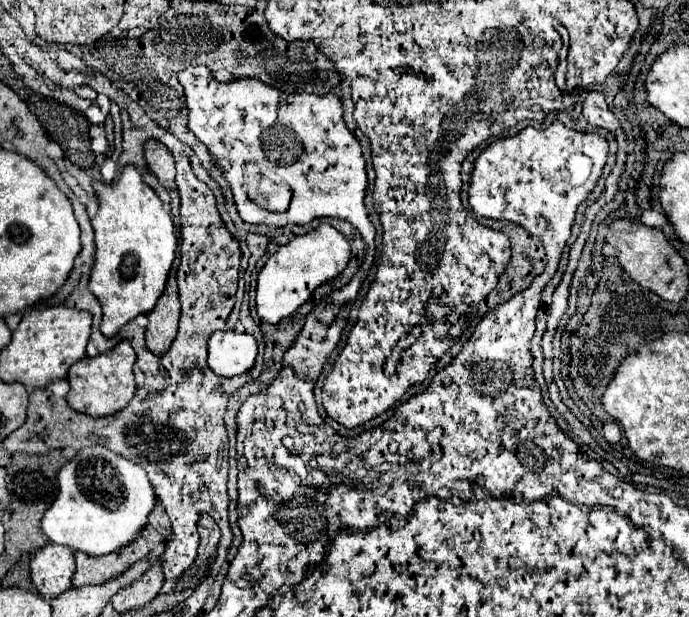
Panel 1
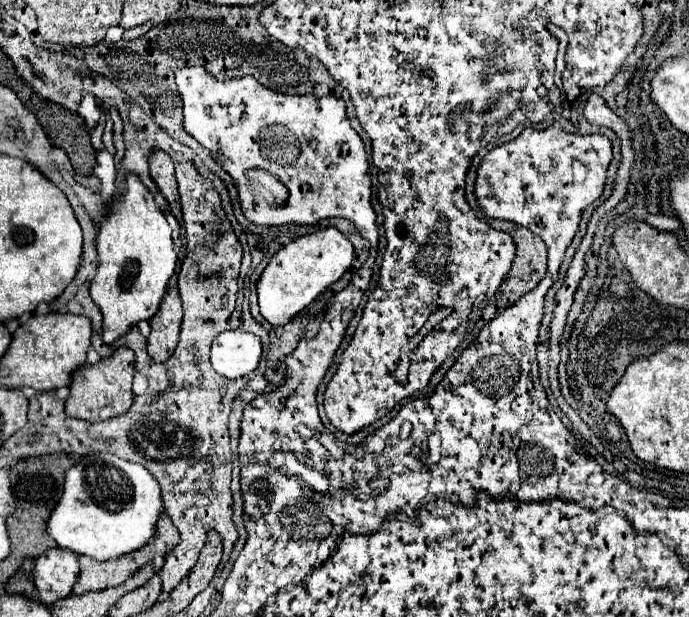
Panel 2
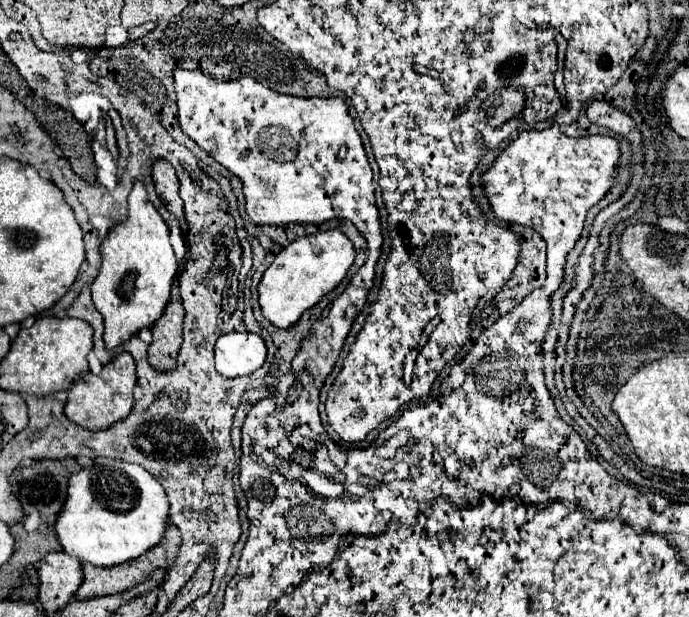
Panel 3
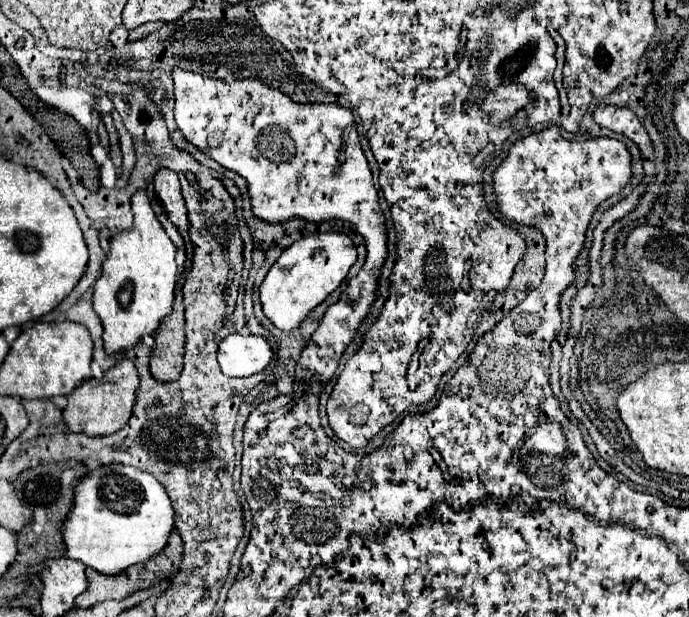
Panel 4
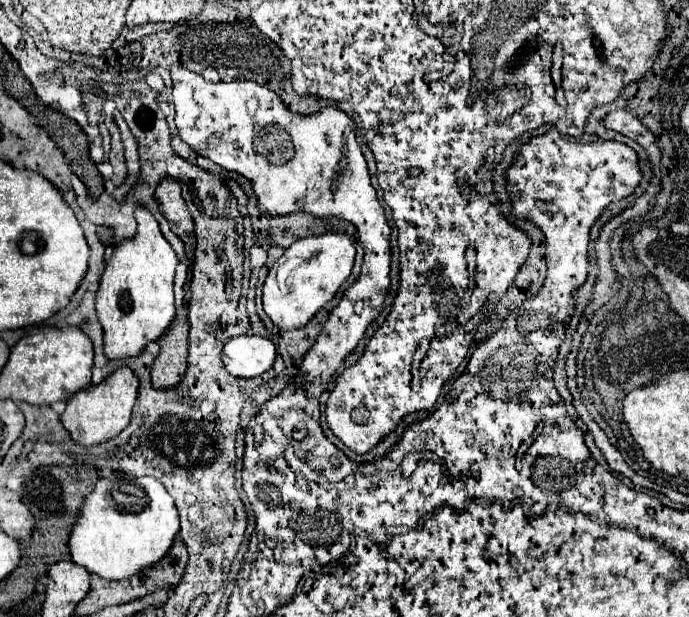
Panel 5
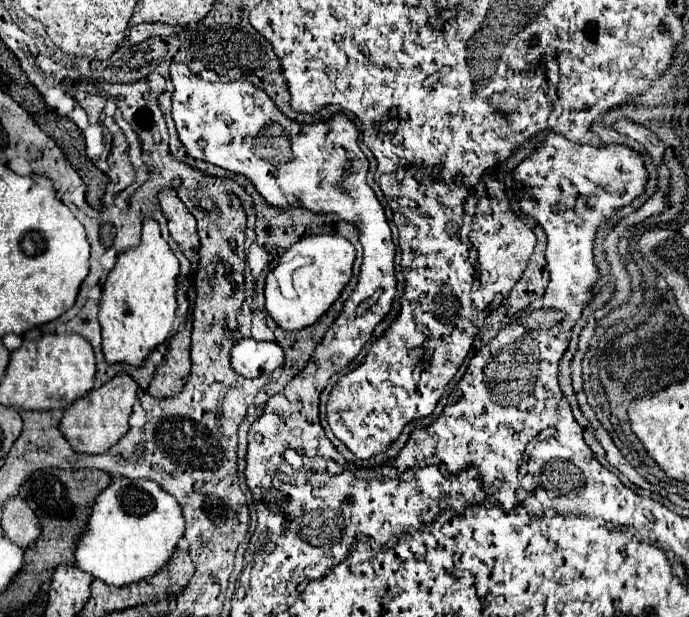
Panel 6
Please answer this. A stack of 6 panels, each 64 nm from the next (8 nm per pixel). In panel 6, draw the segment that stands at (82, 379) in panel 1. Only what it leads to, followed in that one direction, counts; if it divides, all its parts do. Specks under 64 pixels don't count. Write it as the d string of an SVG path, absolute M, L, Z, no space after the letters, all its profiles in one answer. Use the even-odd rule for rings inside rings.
M118 372L110 382L102 384L100 388L94 388L92 392L88 392L88 396L76 400L60 420L60 430L72 444L72 448L76 452L102 454L110 446L114 446L128 432L128 418L132 414L136 390L138 384L134 382L134 378L126 372Z

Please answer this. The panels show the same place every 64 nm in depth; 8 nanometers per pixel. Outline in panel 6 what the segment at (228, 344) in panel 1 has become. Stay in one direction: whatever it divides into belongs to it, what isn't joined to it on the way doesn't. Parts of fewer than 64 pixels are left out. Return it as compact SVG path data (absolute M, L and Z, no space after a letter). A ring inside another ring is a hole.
M242 338L230 350L230 364L244 378L258 378L284 364L284 350L276 342Z

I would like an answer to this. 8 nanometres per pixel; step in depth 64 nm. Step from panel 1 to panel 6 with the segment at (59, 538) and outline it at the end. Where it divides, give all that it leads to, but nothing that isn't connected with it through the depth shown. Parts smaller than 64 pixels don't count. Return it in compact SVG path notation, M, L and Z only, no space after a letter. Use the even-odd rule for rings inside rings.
M114 478L90 508L86 530L76 542L76 566L110 586L128 586L164 568L182 534L184 518L176 498L148 478Z

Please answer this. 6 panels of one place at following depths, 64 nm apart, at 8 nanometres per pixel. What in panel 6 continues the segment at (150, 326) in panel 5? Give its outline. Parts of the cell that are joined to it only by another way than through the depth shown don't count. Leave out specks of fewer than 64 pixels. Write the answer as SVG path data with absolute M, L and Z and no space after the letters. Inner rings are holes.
M144 218L140 244L128 252L120 252L102 286L98 320L102 326L102 350L106 362L128 362L140 366L158 344L168 340L176 314L176 276L178 258L160 236L158 222Z

